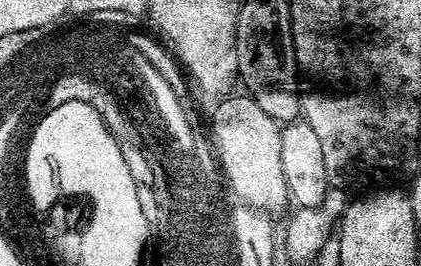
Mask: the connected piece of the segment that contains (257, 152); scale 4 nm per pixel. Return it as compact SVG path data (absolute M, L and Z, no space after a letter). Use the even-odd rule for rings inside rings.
M239 92L235 98L226 96L208 118L208 134L212 139L212 149L217 165L224 175L224 182L230 185L232 193L239 203L261 210L267 216L275 216L286 205L291 205L288 184L285 183L283 169L280 166L280 140L282 131L256 100L245 92Z

